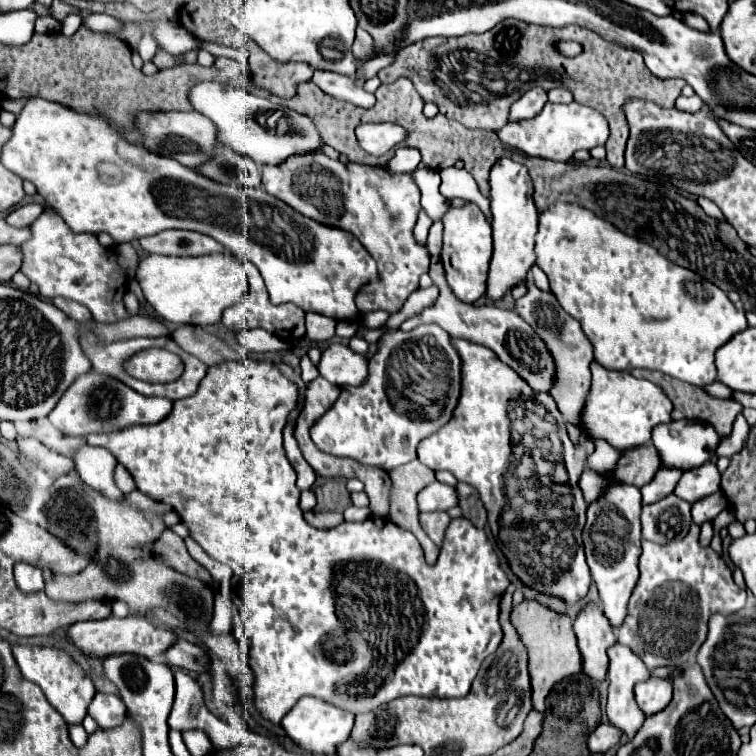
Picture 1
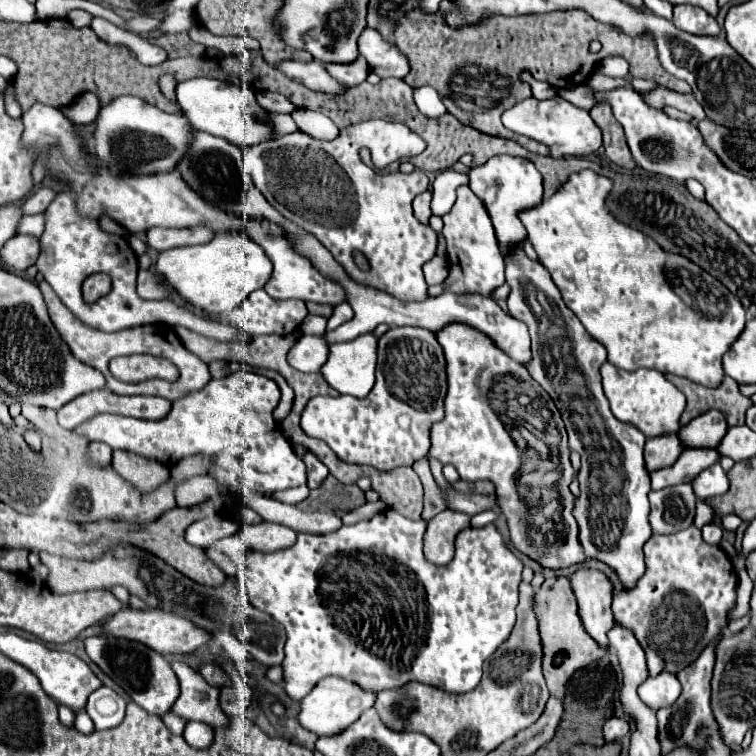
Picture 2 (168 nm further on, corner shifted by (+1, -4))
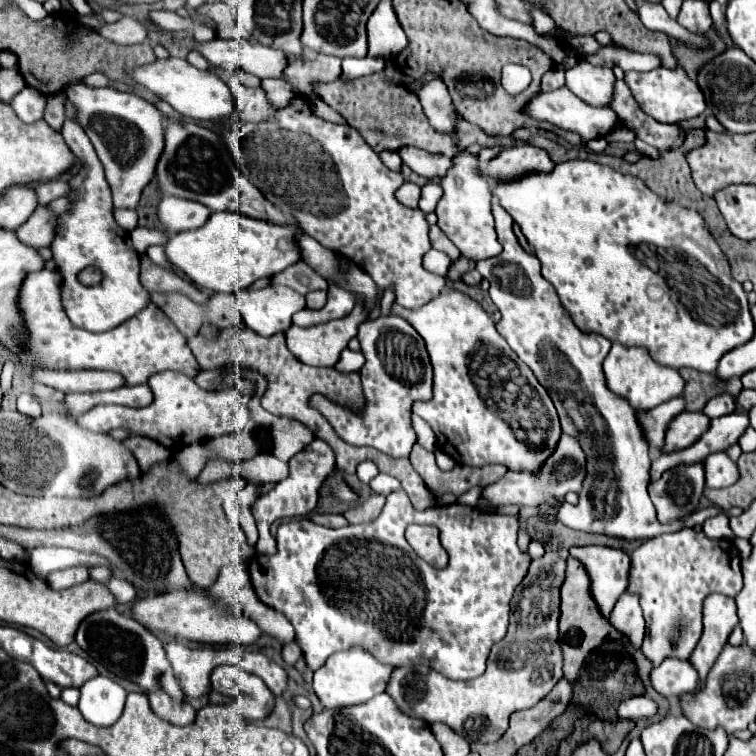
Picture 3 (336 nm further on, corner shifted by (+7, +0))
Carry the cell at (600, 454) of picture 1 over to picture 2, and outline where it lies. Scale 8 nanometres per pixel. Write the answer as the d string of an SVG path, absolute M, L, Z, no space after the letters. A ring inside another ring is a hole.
M516 249L506 259L506 283L512 287L508 295L508 313L518 321L524 321L532 337L532 361L526 369L530 371L530 377L538 381L544 387L544 391L552 397L554 405L558 407L564 419L568 439L570 439L570 449L578 451L582 457L582 465L578 471L582 493L576 499L574 517L582 531L584 553L586 557L608 565L616 573L622 585L622 591L630 591L644 573L642 547L652 535L648 525L650 475L644 469L644 455L642 455L646 437L640 431L634 431L634 427L626 427L624 423L618 423L618 419L614 419L614 415L610 413L610 407L602 393L600 375L598 375L600 365L606 361L606 349L586 333L578 317L564 305L560 291L550 279L548 271L540 263L530 261L522 249Z

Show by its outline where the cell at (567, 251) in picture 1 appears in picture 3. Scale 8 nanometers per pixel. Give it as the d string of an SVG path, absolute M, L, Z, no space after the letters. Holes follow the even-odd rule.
M572 159L572 161L564 161L558 163L550 173L524 173L518 179L512 181L496 181L492 187L494 197L498 197L498 203L512 215L512 219L518 223L518 227L522 229L524 237L528 239L530 247L534 249L534 255L540 259L542 263L542 277L546 281L550 281L560 297L560 303L564 305L564 309L570 313L572 321L586 333L600 333L604 337L608 337L610 341L620 341L626 347L646 347L650 349L652 357L658 363L670 365L670 367L692 367L696 371L708 371L714 373L718 367L718 361L724 353L728 353L734 347L740 347L744 343L748 343L754 335L754 321L750 315L750 305L746 299L746 293L742 289L742 283L738 283L732 277L730 271L730 263L724 257L720 245L716 243L712 231L708 229L708 225L704 223L704 219L688 207L680 207L660 195L656 195L652 189L648 189L644 185L642 179L634 177L634 175L622 175L620 171L608 167L608 165L600 165L594 161L582 161L582 159ZM656 285L662 287L664 295L660 299L652 299L646 295L646 287Z

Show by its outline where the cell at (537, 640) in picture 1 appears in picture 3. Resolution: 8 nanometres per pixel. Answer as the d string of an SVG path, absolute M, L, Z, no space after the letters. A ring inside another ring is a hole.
M568 557L568 571L566 571L566 581L562 587L562 615L560 615L560 643L564 647L564 677L568 679L576 679L576 675L580 675L582 665L586 661L586 657L600 647L604 641L610 639L620 639L624 637L618 629L614 629L610 625L610 621L600 613L592 593L590 593L590 577L586 567L574 559Z

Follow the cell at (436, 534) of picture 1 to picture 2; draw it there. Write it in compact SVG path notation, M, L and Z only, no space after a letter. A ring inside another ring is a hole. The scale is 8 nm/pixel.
M442 511L430 519L424 535L424 555L436 565L446 565L454 557L456 535L470 525L470 517L456 511Z

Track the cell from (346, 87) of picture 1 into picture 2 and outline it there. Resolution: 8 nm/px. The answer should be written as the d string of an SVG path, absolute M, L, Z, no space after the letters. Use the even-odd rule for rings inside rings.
M282 61L276 65L280 71L284 71L290 79L294 79L296 83L302 83L304 87L318 91L318 93L326 93L326 95L344 95L346 93L346 85L336 81L322 63L318 61L310 61L310 63L302 63L302 61Z

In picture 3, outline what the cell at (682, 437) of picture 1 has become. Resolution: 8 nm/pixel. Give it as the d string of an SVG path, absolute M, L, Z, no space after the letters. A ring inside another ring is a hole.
M726 393L726 395L712 397L708 401L708 405L704 407L704 413L714 419L714 417L720 417L720 415L728 415L728 411L734 411L734 409L736 409L736 401L730 393Z

